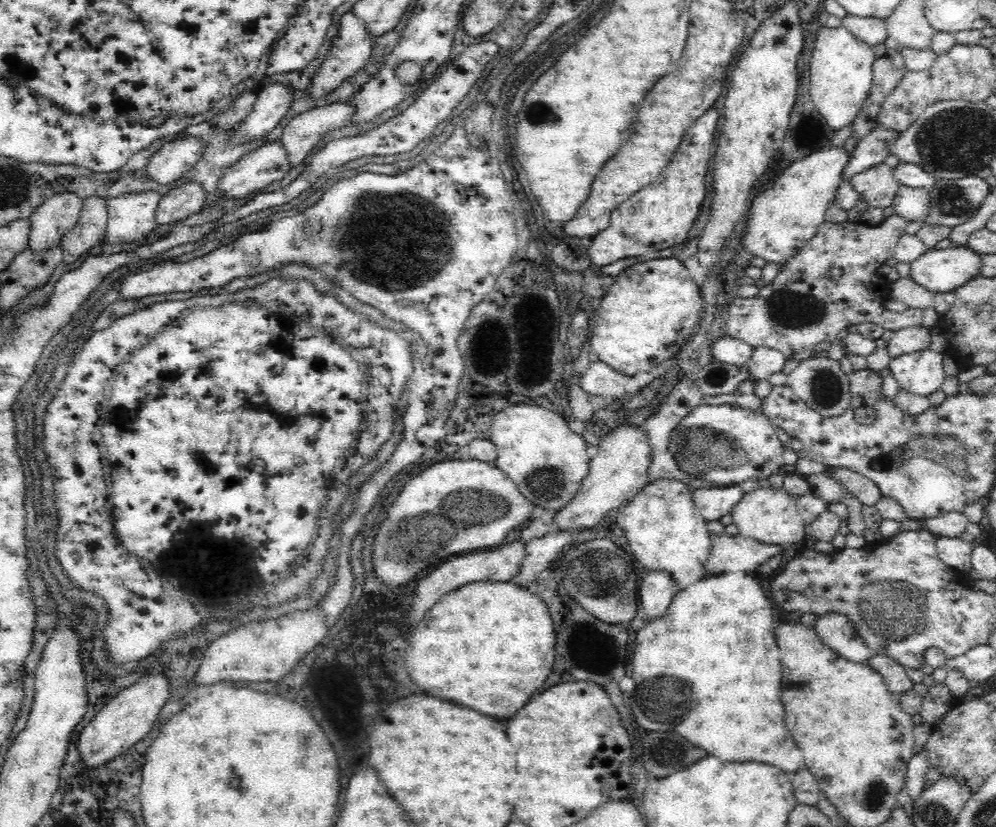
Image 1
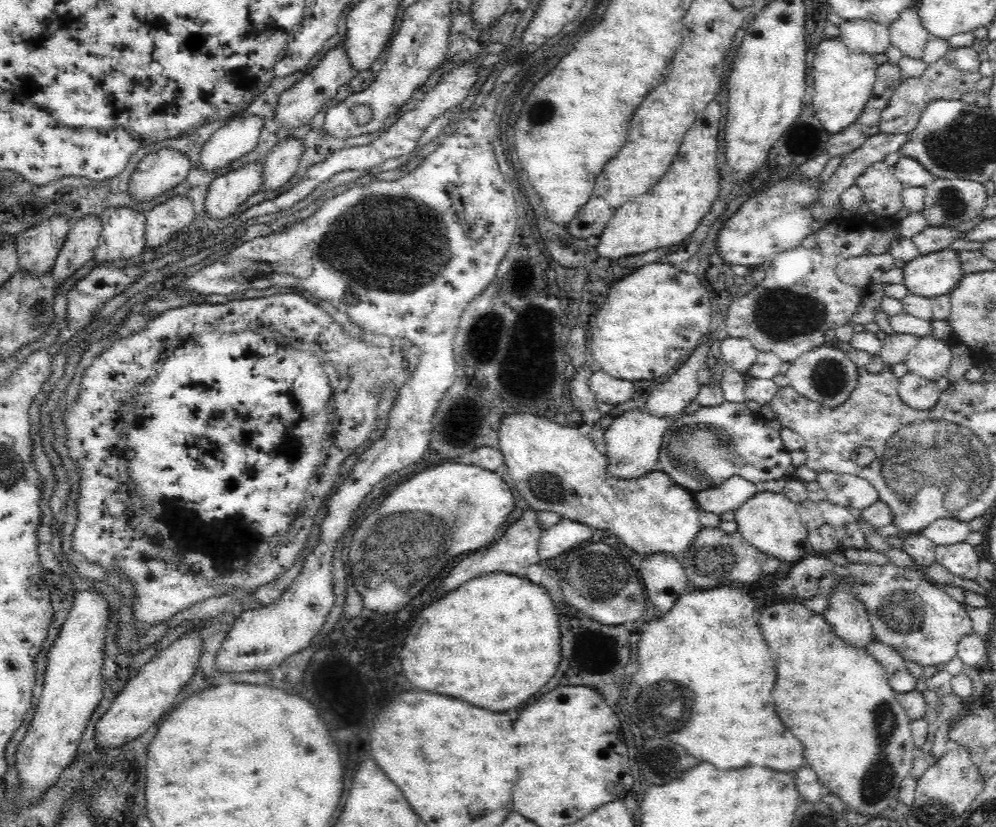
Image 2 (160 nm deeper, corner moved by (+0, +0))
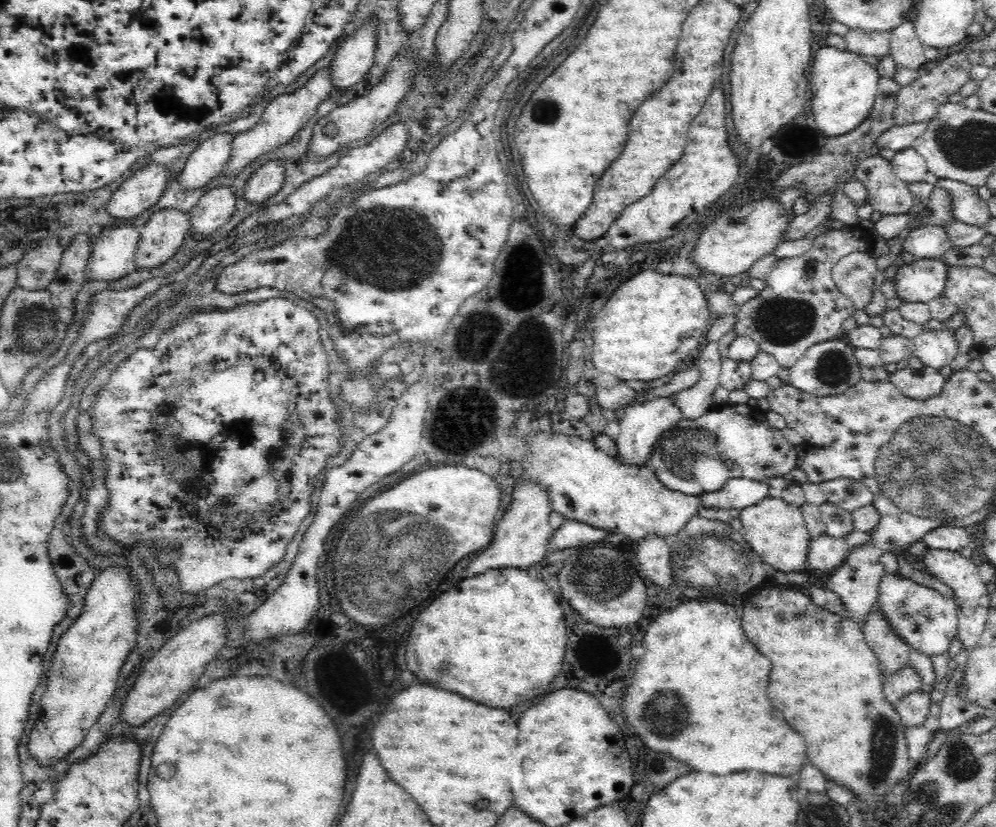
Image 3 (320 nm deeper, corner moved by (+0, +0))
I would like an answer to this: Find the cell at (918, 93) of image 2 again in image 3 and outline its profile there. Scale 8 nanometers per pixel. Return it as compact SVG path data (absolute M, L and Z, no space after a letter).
M959 51L947 55L940 60L932 70L926 74L918 76L916 80L908 86L903 86L898 91L897 105L894 109L894 119L896 125L910 125L916 122L929 122L937 114L937 109L948 101L950 94L958 93L962 84L968 81L970 72L970 63L966 59L966 53Z

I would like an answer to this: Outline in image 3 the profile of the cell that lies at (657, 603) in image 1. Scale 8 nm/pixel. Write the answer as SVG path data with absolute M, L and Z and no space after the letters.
M648 534L642 541L636 542L638 548L637 557L640 562L640 572L647 582L658 584L662 588L672 586L674 578L670 571L671 547L666 544L664 538Z

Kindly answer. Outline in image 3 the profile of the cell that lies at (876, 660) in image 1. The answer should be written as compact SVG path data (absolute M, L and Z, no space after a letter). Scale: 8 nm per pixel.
M874 607L865 619L863 633L870 649L876 654L881 664L881 670L894 672L909 664L912 650L906 645L905 640L898 636L880 609Z

